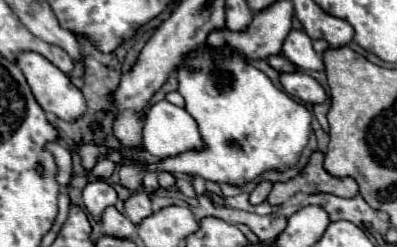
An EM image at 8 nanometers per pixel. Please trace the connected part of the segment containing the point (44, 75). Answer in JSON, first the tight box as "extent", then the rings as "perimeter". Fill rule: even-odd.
{"extent":[16,51,86,121],"perimeter":[[[24,51],[24,53],[20,53],[20,57],[18,57],[16,63],[22,69],[24,77],[28,79],[28,85],[32,87],[32,93],[34,93],[38,105],[46,113],[54,113],[56,117],[60,117],[64,121],[76,121],[86,111],[86,101],[84,101],[84,95],[80,93],[80,89],[76,85],[72,85],[72,81],[68,79],[68,75],[62,73],[46,57],[42,57],[40,53],[34,53],[34,51]]]}

